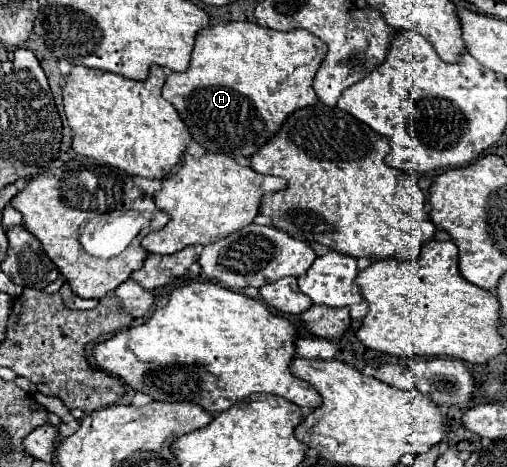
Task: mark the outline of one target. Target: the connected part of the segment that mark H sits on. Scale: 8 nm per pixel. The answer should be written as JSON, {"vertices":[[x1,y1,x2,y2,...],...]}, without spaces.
{"vertices":[[228,22,224,26,212,26,196,36,190,68,186,72,172,72,164,84,164,98,176,106,182,120,186,122,192,138,208,152,226,156,252,156,262,148,282,126,288,114,304,106,318,102,312,88,316,70,324,60,328,46,308,30,276,32,250,22]]}

